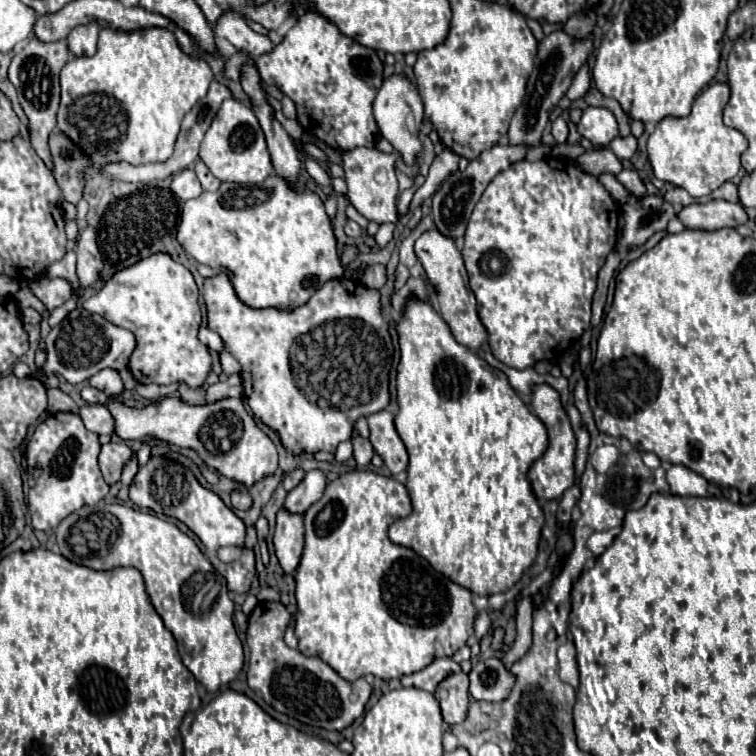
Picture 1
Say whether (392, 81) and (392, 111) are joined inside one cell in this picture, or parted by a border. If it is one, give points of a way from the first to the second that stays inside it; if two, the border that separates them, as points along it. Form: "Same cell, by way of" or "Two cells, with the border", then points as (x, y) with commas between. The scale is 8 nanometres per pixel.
Same cell, by way of (393, 95)

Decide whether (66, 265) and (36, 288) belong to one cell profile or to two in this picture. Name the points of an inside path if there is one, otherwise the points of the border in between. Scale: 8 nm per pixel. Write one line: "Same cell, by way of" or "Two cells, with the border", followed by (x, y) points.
Two cells, with the border (46, 275), (48, 277), (65, 278), (65, 280), (68, 280), (71, 283), (74, 293)

